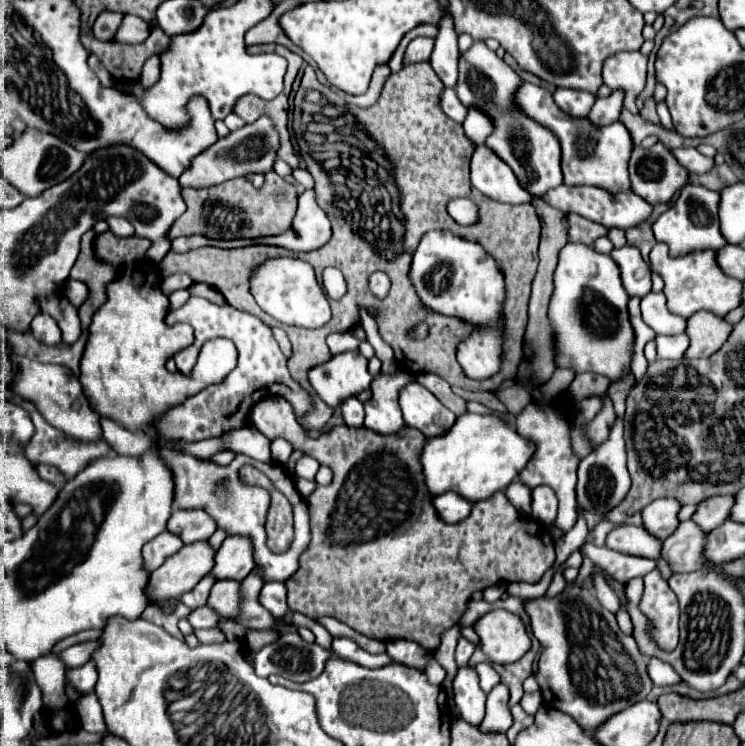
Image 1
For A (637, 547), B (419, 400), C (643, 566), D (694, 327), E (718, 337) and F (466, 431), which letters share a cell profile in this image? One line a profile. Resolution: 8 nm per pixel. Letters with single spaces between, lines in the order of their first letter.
A
B
C
D E
F

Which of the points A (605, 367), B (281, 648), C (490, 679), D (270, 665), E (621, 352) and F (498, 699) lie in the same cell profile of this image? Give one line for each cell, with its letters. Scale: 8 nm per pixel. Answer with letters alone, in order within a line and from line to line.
A E
B D
C
F

